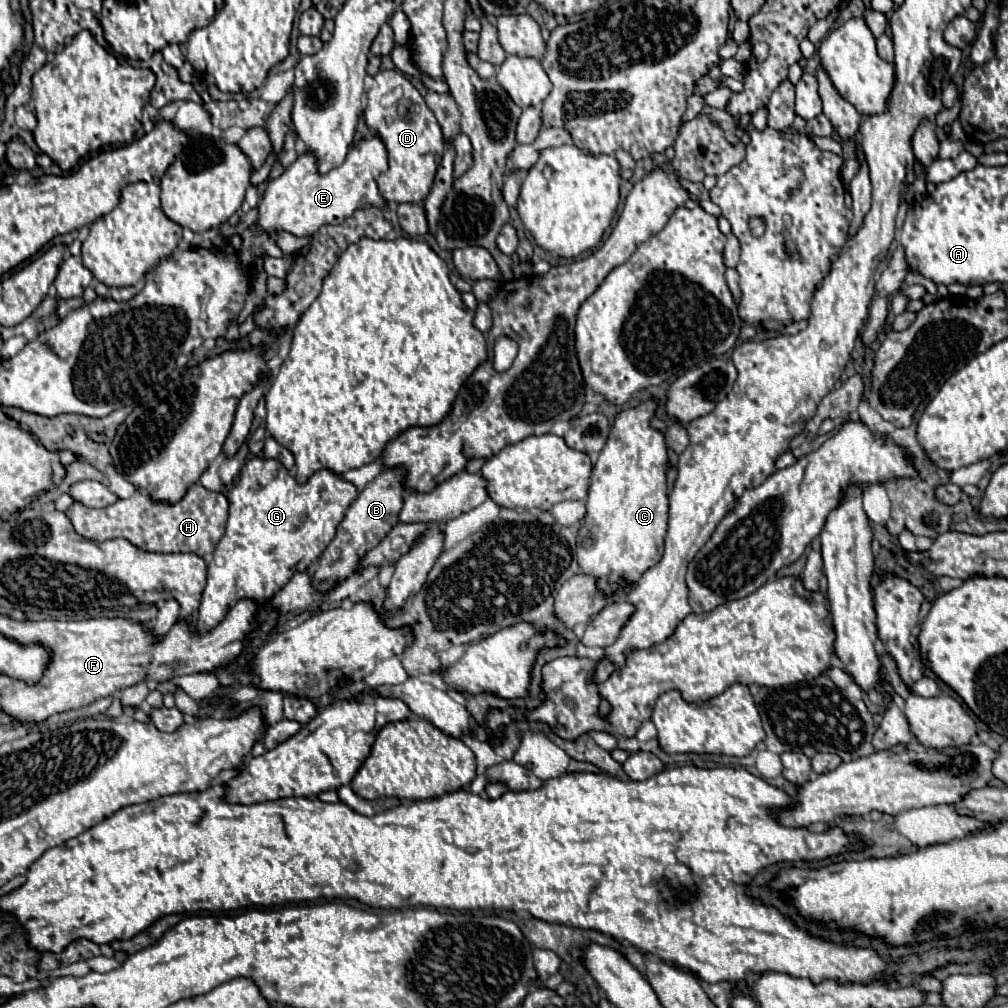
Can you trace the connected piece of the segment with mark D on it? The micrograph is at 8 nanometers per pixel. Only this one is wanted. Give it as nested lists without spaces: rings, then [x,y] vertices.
[[[381,70],[375,76],[375,88],[371,88],[367,94],[365,120],[369,130],[381,136],[389,154],[389,170],[377,178],[381,196],[387,202],[397,204],[423,202],[431,190],[443,154],[443,136],[437,118],[403,72]]]

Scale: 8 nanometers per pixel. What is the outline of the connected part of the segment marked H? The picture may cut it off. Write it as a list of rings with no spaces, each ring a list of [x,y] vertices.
[[[193,484],[177,504],[153,502],[147,494],[135,492],[131,498],[117,500],[115,504],[99,510],[73,502],[65,514],[69,516],[75,532],[87,540],[105,542],[113,538],[125,538],[145,552],[193,552],[207,556],[213,554],[225,532],[227,508],[227,498],[221,492],[211,492],[201,484]]]

